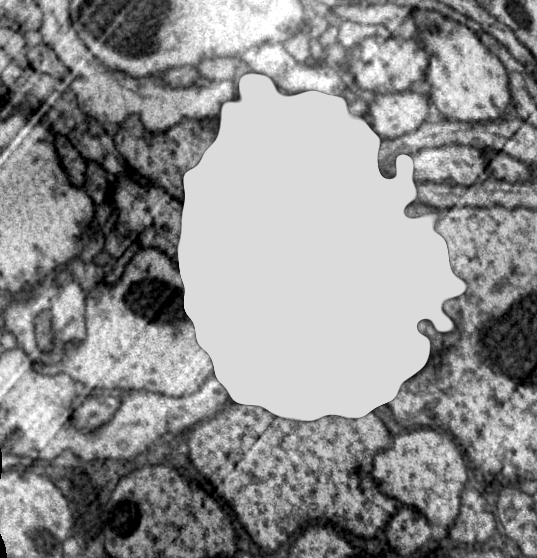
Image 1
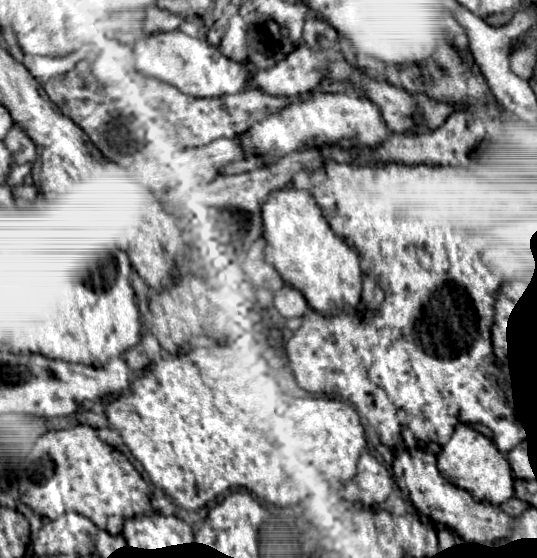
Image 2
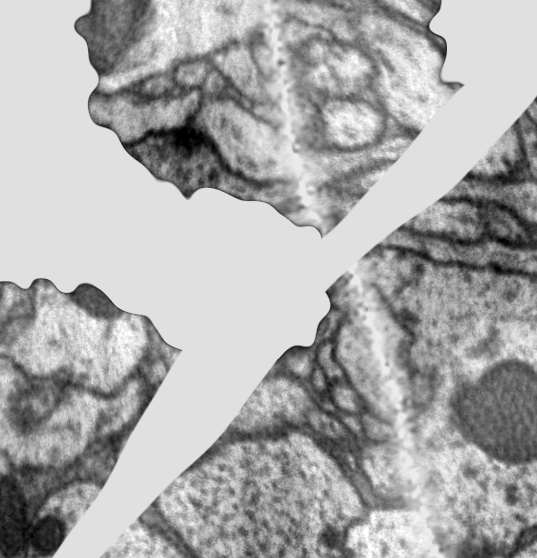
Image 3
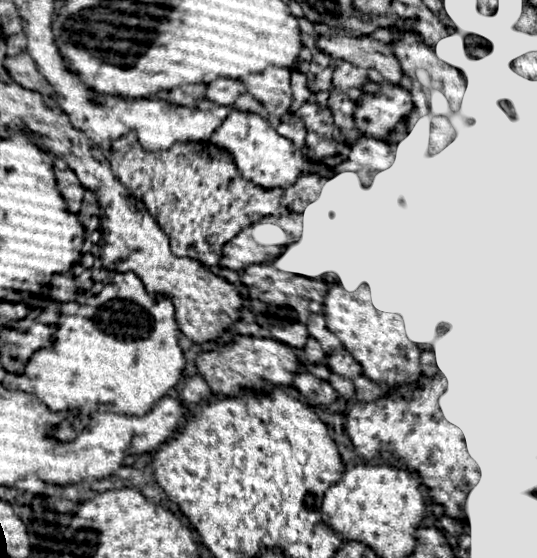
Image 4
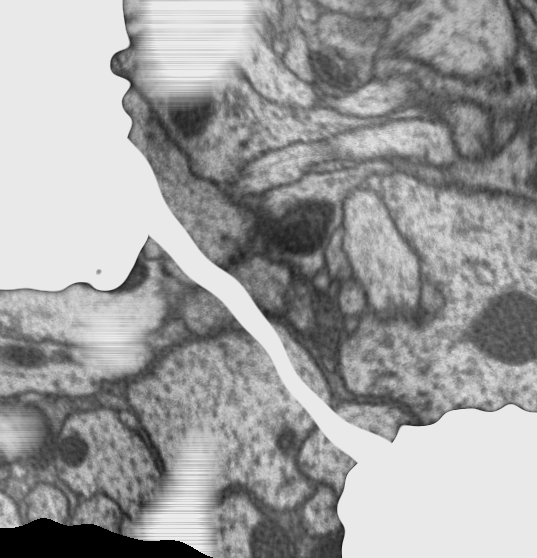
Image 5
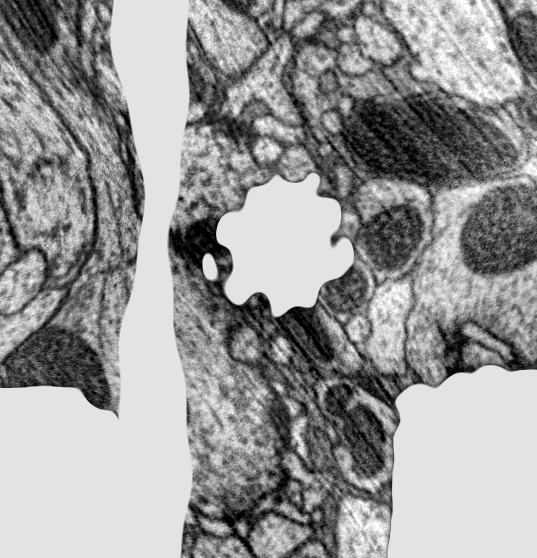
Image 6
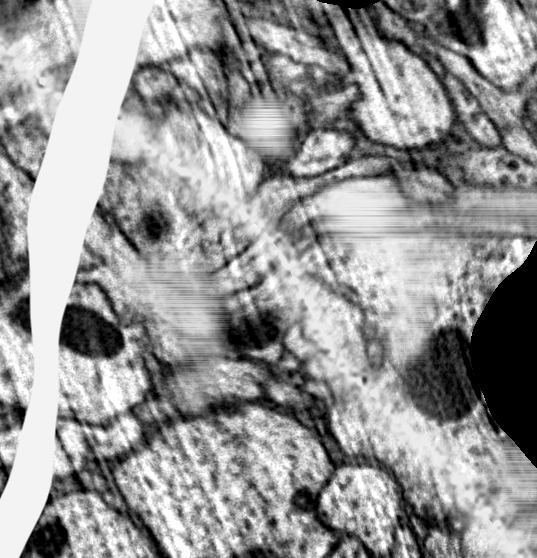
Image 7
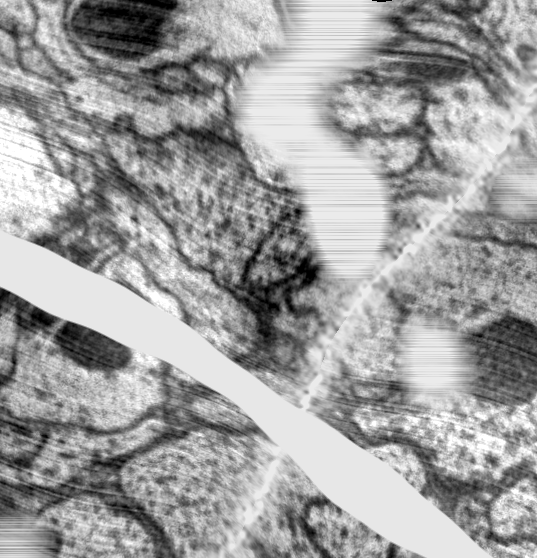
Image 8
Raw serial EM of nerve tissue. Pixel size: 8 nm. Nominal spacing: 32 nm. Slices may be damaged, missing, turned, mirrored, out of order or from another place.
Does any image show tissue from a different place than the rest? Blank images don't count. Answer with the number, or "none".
6

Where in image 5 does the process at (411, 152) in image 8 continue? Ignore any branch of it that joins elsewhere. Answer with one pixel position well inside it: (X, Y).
(376, 99)

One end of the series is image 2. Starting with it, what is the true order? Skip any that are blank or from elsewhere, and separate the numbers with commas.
2, 5, 7, 4, 3, 1, 8

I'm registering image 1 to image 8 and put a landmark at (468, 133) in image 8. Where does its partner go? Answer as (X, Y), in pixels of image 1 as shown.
(466, 85)

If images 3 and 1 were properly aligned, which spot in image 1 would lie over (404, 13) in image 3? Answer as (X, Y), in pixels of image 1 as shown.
(447, 4)

